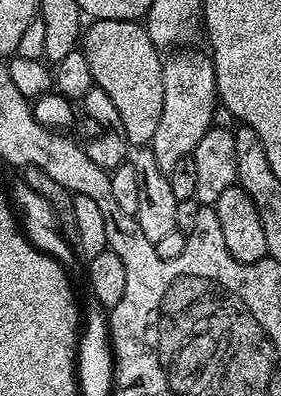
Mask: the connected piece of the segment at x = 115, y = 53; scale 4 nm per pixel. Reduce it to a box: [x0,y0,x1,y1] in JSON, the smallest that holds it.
[88,20,164,148]

